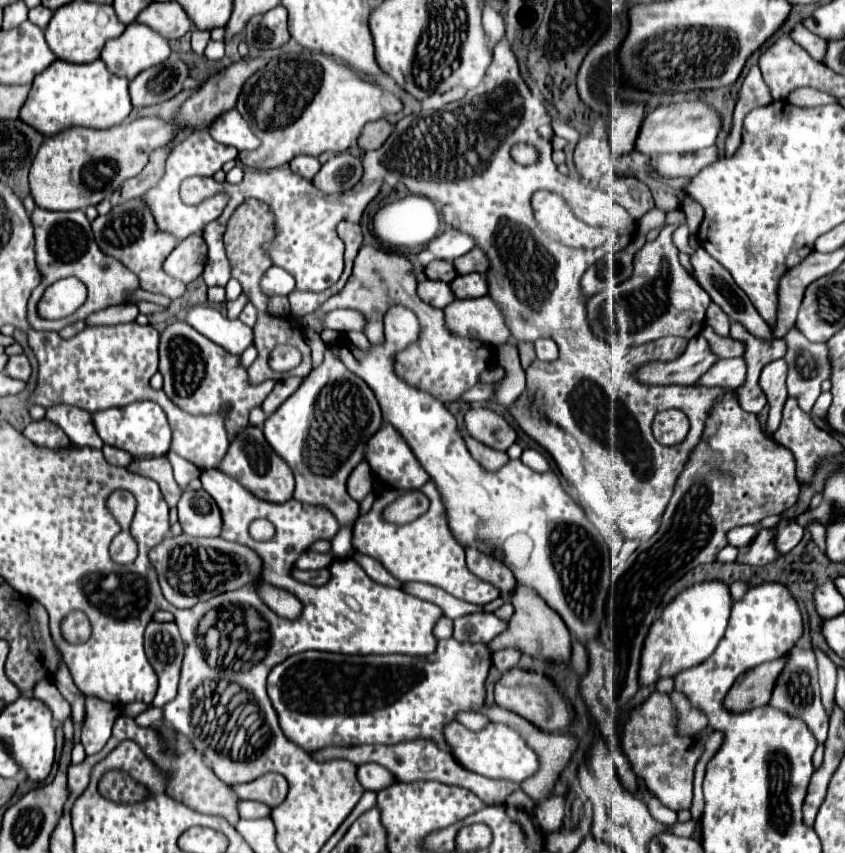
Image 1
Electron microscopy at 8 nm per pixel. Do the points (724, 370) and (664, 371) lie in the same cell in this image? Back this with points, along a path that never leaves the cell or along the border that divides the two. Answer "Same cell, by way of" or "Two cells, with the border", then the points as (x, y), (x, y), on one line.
Two cells, with the border (697, 385), (697, 383), (701, 381), (701, 379), (705, 377), (705, 375), (709, 373), (711, 369), (713, 369), (714, 364), (717, 364), (721, 359)

